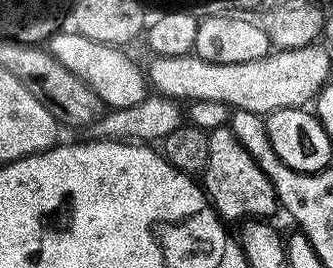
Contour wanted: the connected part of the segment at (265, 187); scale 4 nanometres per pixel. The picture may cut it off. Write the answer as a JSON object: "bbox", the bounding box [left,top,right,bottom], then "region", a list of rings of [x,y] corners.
{"bbox":[203,125,278,224],"region":[[[227,125],[209,132],[203,186],[206,198],[226,224],[265,219],[273,217],[269,215],[278,214],[277,194],[271,181],[267,181],[267,173],[259,169],[255,157],[251,157],[251,153],[247,153],[247,149],[239,145],[239,137],[235,137],[235,133]]]}

